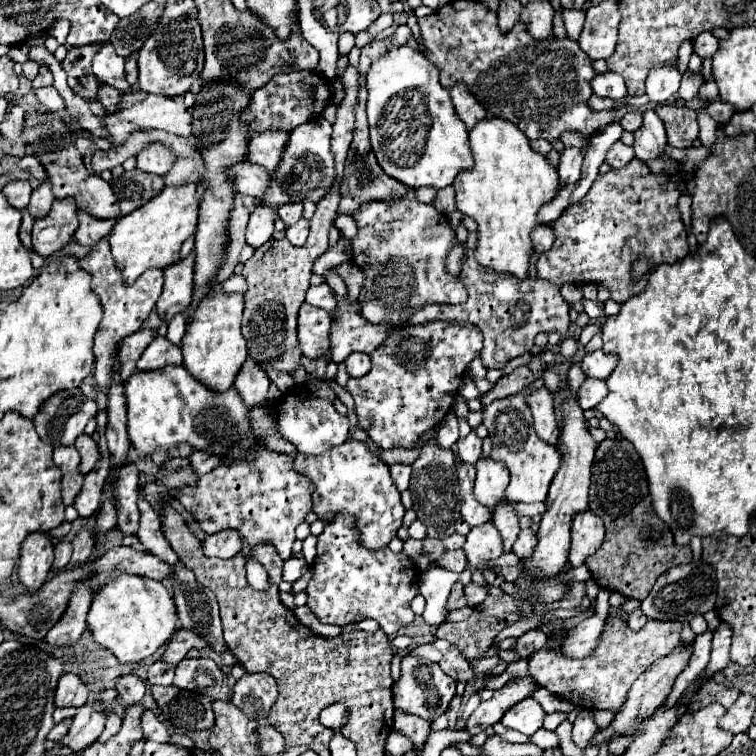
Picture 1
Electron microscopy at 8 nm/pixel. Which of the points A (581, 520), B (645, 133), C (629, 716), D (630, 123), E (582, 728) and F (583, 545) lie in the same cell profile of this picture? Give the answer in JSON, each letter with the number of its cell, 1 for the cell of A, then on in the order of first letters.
{"A":1,"B":2,"C":3,"D":4,"E":5,"F":1}

